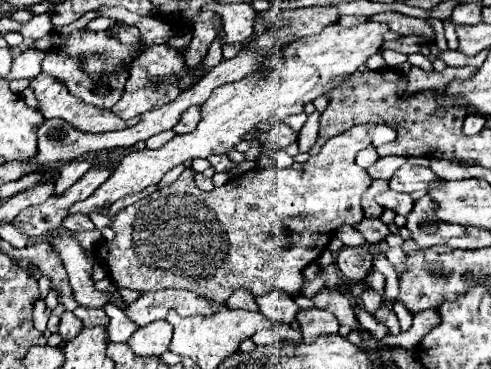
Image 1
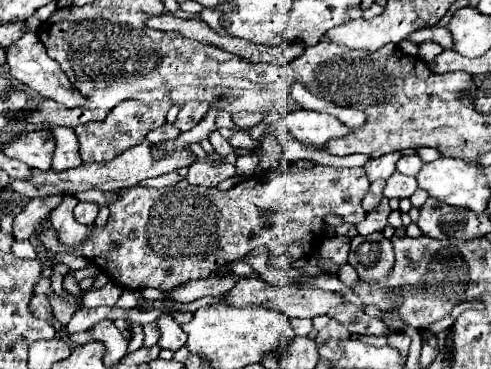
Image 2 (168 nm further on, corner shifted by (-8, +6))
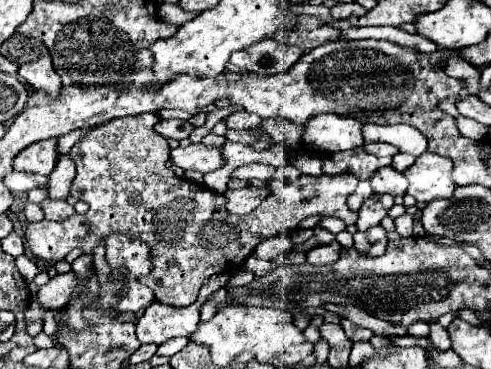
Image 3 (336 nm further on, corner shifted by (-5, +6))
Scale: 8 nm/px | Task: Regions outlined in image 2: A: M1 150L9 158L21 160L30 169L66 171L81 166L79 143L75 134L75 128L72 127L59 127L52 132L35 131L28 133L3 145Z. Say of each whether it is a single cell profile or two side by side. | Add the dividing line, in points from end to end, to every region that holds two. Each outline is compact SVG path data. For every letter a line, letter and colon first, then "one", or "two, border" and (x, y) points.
A: two, border (52, 132), (51, 135), (54, 139), (52, 168)

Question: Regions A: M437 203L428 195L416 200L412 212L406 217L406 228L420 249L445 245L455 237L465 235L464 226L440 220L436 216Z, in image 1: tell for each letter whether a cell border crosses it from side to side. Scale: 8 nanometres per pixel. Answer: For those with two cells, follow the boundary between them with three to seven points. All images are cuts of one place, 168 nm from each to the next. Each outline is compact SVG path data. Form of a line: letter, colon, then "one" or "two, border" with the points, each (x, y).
A: one

